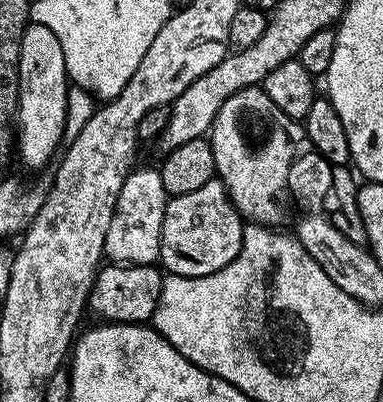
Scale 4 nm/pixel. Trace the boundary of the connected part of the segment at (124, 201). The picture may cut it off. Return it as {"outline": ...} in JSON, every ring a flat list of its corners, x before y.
{"outline":[[133,169,128,179,122,184,114,220,110,220,110,232,106,232,105,255,116,264,153,265,160,257,160,233,168,200,166,188,162,188,162,176,159,169]]}

